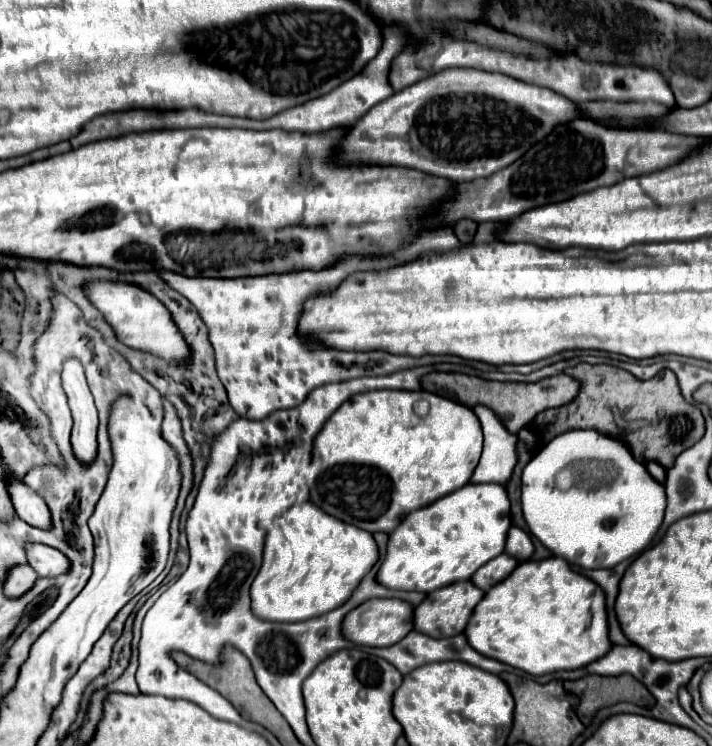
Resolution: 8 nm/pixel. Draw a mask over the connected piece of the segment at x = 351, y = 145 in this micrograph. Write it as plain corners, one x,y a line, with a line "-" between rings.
447,68
393,94
389,100
377,104
377,108
371,108
347,132
341,144
339,160
345,164
373,162
373,164
407,166
407,168
449,178
453,182
471,182
479,178
489,178
495,172
507,168
509,164
519,160
529,148
541,142
549,132
553,132
553,128
577,118
585,118
579,104
549,88
537,88
533,84
525,84
517,78
497,72

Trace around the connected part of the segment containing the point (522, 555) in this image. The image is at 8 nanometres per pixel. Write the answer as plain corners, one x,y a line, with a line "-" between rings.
513,526
513,528
509,530
509,536
507,536
505,552
507,552
509,556
513,556
515,560
519,560
519,562
531,560
531,556
533,556
533,542
531,542
531,536
529,536
525,530

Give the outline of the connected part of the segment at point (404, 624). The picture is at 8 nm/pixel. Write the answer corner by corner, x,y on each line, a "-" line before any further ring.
375,598
375,600
367,600
361,606
357,606
355,610
351,610
345,620
343,620
343,636
359,646
377,646
377,648
385,648
385,646
393,646
399,640
403,640
413,628
413,606
405,600
399,598

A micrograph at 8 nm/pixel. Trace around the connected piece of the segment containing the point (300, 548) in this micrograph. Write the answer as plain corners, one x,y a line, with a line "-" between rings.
313,502
295,504
267,532
263,566
251,588
253,612
271,622
301,622
323,616
345,604
377,562
379,546
371,532
329,516

